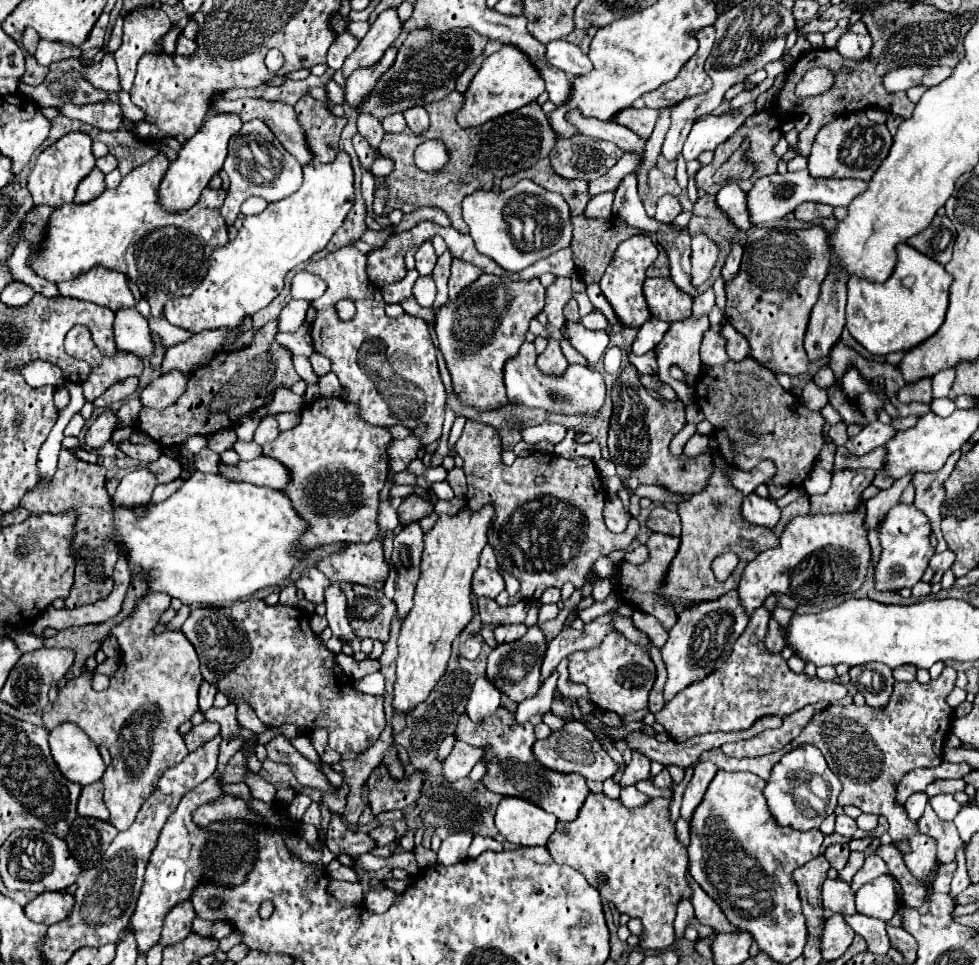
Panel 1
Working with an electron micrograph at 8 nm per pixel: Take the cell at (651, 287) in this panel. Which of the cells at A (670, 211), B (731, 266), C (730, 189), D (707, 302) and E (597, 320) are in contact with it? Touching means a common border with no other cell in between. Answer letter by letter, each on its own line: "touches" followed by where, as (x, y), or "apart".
A: apart
B: apart
C: apart
D: touches (692, 306)
E: apart

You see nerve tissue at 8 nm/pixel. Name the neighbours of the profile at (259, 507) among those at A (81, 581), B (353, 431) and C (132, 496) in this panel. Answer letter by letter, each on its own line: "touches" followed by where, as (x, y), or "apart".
A: touches (114, 528)
B: touches (300, 515)
C: touches (123, 506)

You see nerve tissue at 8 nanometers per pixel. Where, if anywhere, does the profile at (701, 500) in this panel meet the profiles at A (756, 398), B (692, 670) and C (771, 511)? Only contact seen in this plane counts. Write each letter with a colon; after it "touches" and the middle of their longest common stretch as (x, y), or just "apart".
A: touches (724, 459)
B: touches (707, 600)
C: touches (750, 522)

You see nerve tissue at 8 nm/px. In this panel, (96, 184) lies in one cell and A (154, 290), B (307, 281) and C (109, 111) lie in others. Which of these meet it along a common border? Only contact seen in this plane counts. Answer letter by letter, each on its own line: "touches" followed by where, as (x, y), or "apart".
A: touches (90, 200)
B: apart
C: apart

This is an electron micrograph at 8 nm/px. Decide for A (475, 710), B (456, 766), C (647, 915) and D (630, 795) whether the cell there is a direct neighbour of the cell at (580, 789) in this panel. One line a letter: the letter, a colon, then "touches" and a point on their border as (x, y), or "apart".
A: touches (484, 720)
B: touches (474, 746)
C: touches (579, 811)
D: apart

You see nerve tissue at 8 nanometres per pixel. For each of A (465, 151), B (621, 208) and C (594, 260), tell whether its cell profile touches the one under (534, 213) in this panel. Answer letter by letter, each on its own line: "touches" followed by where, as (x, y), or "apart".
A: touches (461, 206)
B: apart
C: touches (571, 231)

